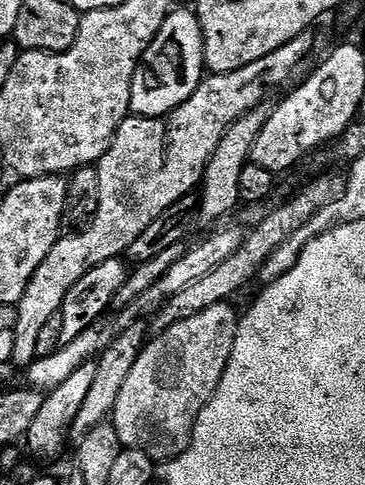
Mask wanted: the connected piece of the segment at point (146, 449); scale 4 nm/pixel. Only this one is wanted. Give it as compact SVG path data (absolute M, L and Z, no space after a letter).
M228 302L209 306L209 310L201 310L201 314L185 318L185 322L177 322L177 326L171 326L169 330L146 341L124 386L121 387L114 408L113 423L117 438L124 448L141 450L150 460L166 462L178 458L191 445L191 435L197 418L213 398L225 374L225 366L233 354L233 342L237 338L241 319L240 313L235 313L233 305L234 303Z

